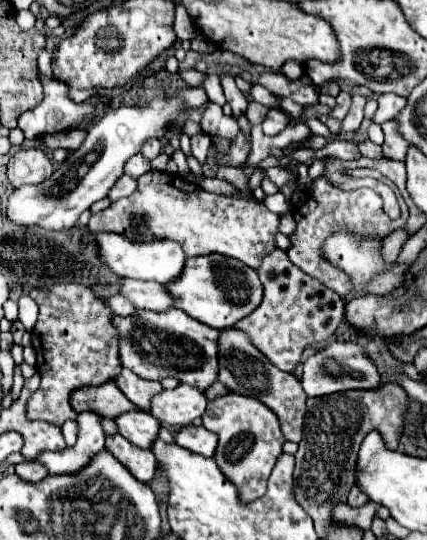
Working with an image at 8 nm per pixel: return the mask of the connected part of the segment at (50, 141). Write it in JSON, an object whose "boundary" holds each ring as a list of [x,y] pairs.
{"boundary":[[[70,131],[70,133],[60,133],[60,135],[40,135],[42,143],[48,149],[70,149],[74,151],[76,147],[80,147],[80,141],[84,141],[86,131]]]}

